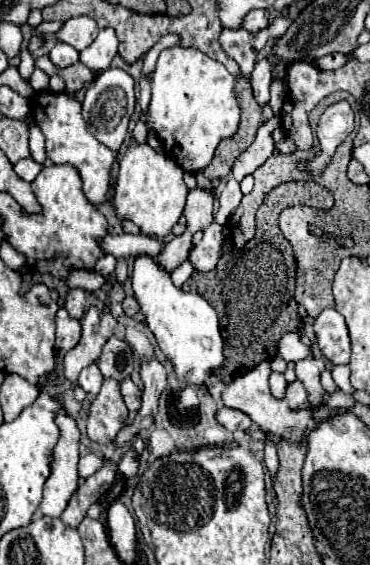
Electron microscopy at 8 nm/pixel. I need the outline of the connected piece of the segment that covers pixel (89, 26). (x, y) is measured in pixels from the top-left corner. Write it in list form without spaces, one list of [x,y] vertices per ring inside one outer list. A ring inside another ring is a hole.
[[[78,16],[78,18],[70,18],[64,24],[64,28],[58,32],[58,40],[68,42],[70,46],[74,46],[80,52],[94,42],[96,34],[98,34],[96,22],[88,16]]]

